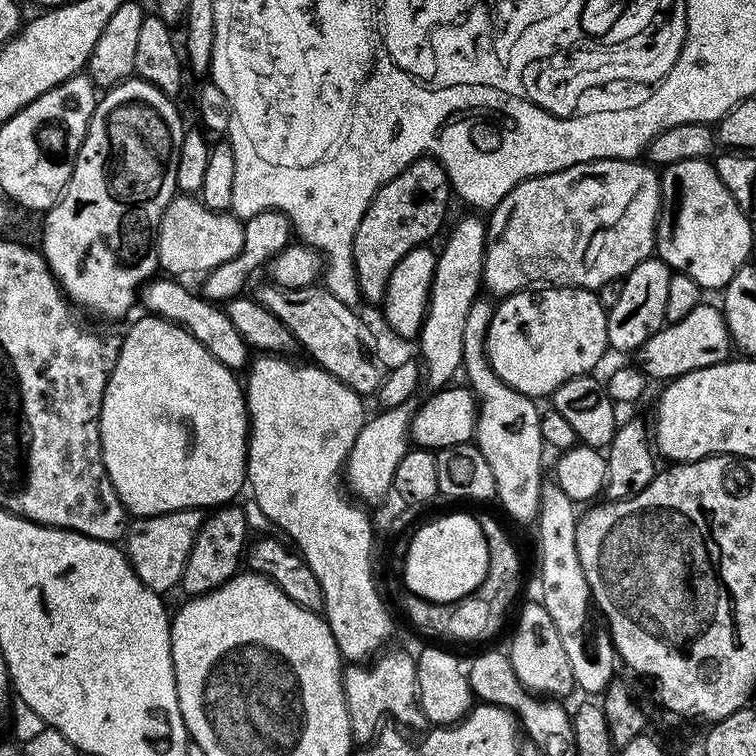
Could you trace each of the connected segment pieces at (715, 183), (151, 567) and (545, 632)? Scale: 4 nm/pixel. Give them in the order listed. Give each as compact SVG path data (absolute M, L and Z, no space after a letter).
M707 159L674 162L659 173L659 178L660 216L656 220L655 255L666 261L673 272L681 272L694 278L701 289L724 289L730 278L734 278L736 271L749 263L753 221L748 220L742 210L738 210L738 202L730 198L730 190L726 190L726 186L722 186L722 178L718 178L715 163Z
M183 508L177 512L163 512L157 516L142 516L133 519L122 540L122 551L127 556L134 574L150 590L161 594L179 585L186 558L192 549L194 538L202 526L205 513L198 508Z
M539 599L529 604L521 603L516 616L516 629L512 632L512 645L506 648L506 655L514 666L514 674L518 674L518 682L527 688L529 693L539 694L544 698L564 698L574 692L576 679L570 666L570 658L562 647L562 638L554 627L550 614L546 614L546 606Z

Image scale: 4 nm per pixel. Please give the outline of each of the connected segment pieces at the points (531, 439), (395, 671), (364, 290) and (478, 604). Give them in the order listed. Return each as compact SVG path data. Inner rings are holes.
M481 294L476 297L476 301L470 306L470 314L466 314L466 326L462 330L462 376L465 376L467 387L471 388L478 405L476 414L476 435L474 443L482 450L482 458L486 458L486 463L490 466L490 471L494 473L494 486L496 487L495 499L500 500L504 507L503 515L509 516L512 520L517 520L520 524L528 524L537 519L540 514L540 495L546 483L544 477L544 452L546 445L542 438L542 426L540 425L541 409L536 409L537 401L531 396L522 394L514 390L494 370L488 361L488 331L490 322L496 313L497 301Z
M381 651L371 662L349 663L342 672L346 710L350 714L350 734L360 746L375 737L385 723L384 716L393 716L397 725L405 724L400 725L405 729L423 729L426 724L416 690L416 656L408 652L388 651Z
M430 155L410 162L406 170L376 191L352 239L356 281L365 301L376 305L383 301L394 266L398 266L410 250L429 243L428 239L443 226L451 200L454 200L454 193L446 170Z
M497 516L483 517L484 537L488 547L488 569L482 582L468 596L441 606L421 596L415 596L403 586L397 587L396 600L400 603L405 618L422 635L441 636L444 640L457 640L460 644L476 644L479 640L490 639L503 626L504 615L513 611L517 603L516 595L520 592L520 583L524 580L524 564L520 561L520 552L516 549L511 534L500 525L501 517Z

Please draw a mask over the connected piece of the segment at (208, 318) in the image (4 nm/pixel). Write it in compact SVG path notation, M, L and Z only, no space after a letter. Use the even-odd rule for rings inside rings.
M153 278L144 285L142 289L142 304L145 304L147 311L161 320L169 320L180 328L185 328L191 336L198 338L218 362L222 362L233 370L247 369L250 363L250 349L248 343L234 330L234 322L224 313L223 307L217 306L211 300L205 300L203 295L191 292L183 288L183 283L172 278ZM249 355L249 356L248 356Z

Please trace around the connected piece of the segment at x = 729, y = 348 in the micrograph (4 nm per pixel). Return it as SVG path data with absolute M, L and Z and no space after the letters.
M701 302L682 318L677 324L665 323L653 336L635 353L635 363L643 368L649 381L671 382L677 376L685 376L694 370L702 370L706 366L723 364L733 355L732 336L724 321L724 313L708 302Z

